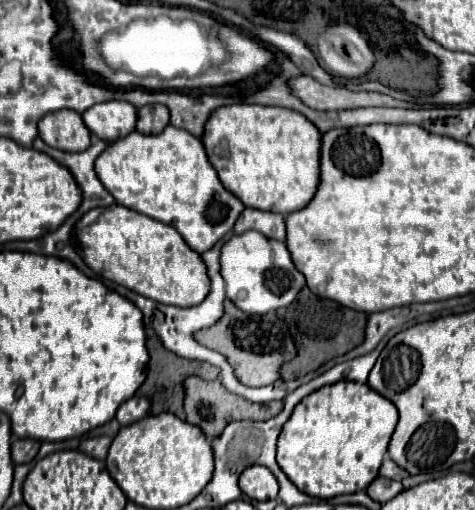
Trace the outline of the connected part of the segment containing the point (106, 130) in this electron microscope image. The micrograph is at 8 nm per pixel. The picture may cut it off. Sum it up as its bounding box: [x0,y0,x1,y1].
[82,100,138,142]

